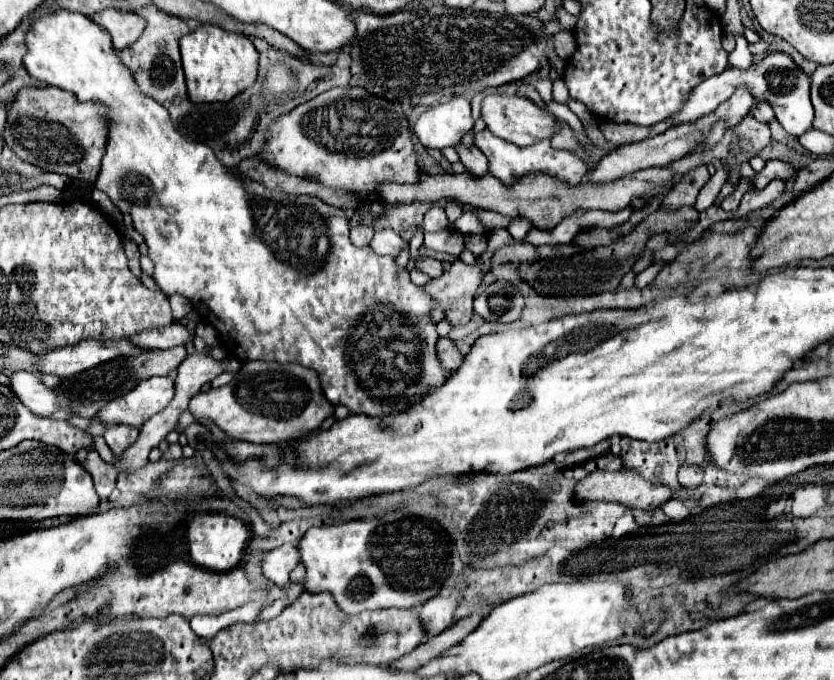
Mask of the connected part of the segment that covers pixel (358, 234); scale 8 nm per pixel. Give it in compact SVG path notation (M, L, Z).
M356 226L356 228L350 230L350 240L358 248L368 246L370 240L372 240L372 236L374 236L374 228L372 226Z

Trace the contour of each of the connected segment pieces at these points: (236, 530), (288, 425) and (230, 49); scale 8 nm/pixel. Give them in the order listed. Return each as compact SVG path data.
M200 512L200 514L194 514L188 522L190 556L198 566L202 566L206 570L224 572L224 570L232 570L234 566L238 566L238 562L242 560L244 550L248 546L248 540L250 540L248 524L244 524L242 520L228 516L228 514Z
M246 362L238 376L220 388L196 394L188 410L200 424L216 424L226 436L252 444L282 444L306 432L314 432L334 414L334 406L326 400L320 378L314 370L300 364L278 362Z
M202 24L180 38L182 68L192 102L228 102L256 82L258 52L248 36L226 32L212 24Z

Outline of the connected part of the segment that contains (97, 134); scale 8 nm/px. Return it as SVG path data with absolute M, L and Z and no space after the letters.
M44 86L18 90L10 102L2 138L18 158L36 164L46 172L94 182L106 152L106 134L104 106L96 102L76 102L70 92L56 86Z

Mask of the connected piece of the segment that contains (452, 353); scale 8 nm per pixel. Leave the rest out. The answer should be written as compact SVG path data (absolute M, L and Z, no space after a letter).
M438 338L436 354L438 354L438 360L440 360L440 364L446 372L456 370L462 364L462 358L464 358L464 356L460 356L460 352L456 352L454 342L448 340L448 338Z

